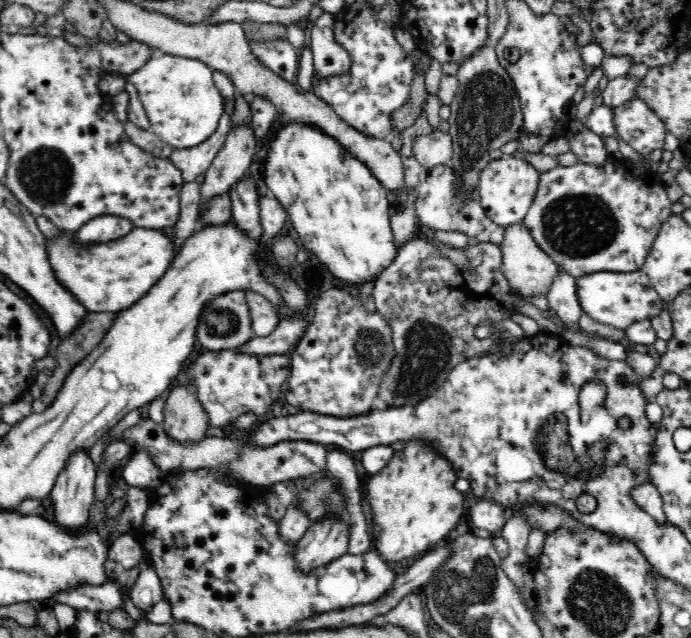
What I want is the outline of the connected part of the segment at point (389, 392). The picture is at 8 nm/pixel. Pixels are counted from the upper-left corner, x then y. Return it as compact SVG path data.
M419 233L397 250L393 265L374 282L375 307L390 325L395 346L390 368L379 383L376 403L382 407L416 404L434 394L452 368L472 356L492 352L492 342L498 342L500 332L480 340L474 336L474 328L486 318L504 320L510 316L508 312L516 312L512 296L518 294L502 274L499 246L473 242L461 250L475 273L455 266L430 238Z

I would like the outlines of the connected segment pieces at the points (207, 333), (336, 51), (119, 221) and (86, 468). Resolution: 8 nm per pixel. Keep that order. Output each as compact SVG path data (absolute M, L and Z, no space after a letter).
M227 291L211 299L199 316L197 340L199 349L221 351L244 346L255 335L252 331L252 313L244 291Z
M322 13L308 29L313 52L314 80L328 78L334 74L346 74L350 68L348 52L334 38L334 15Z
M118 216L94 218L83 225L77 232L78 242L108 242L131 232L135 227L132 222Z
M74 452L69 459L69 464L60 472L57 482L50 490L55 514L55 523L61 528L67 528L71 532L78 532L86 528L89 522L88 514L90 506L94 502L94 479L97 468L90 457L90 452Z

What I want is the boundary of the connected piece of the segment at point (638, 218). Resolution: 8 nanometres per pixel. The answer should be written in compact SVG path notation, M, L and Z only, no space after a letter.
M611 161L604 164L578 163L574 166L560 165L559 167L540 174L538 180L539 186L533 201L533 206L528 210L526 217L520 224L526 226L526 229L530 232L530 235L532 235L537 246L553 259L553 262L560 270L566 271L568 275L573 276L574 278L600 271L604 271L605 273L627 273L641 269L646 258L649 256L650 250L653 249L655 238L658 237L659 231L663 228L662 224L667 222L670 216L673 216L672 210L670 210L670 206L672 206L673 203L668 200L667 194L664 194L664 186L662 186L662 184L656 184L656 186L654 186L656 192L648 192L646 186L640 184L640 178L634 176L633 169L627 166L623 161Z

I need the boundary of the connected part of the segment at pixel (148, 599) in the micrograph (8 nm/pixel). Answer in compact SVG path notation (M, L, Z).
M142 559L139 563L139 576L131 587L130 599L142 612L148 612L154 604L163 598L163 588L156 569Z

